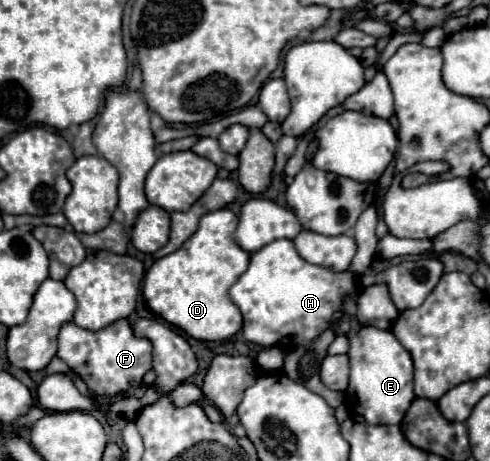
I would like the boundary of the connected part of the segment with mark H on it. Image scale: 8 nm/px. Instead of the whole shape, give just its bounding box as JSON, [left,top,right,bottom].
[229,240,361,350]

